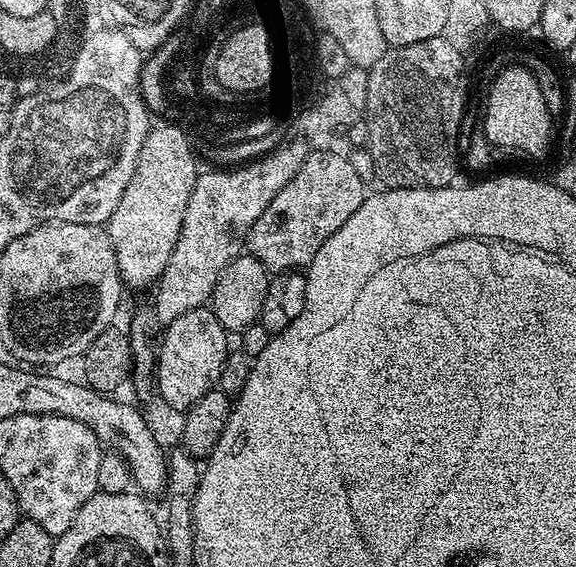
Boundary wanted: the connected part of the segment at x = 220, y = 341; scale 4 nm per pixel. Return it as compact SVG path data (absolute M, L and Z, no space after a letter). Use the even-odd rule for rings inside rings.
M210 307L185 311L173 319L162 330L161 340L157 345L157 364L155 379L157 397L171 409L186 411L201 399L201 395L210 393L219 384L221 367L225 367L225 359L229 352L227 346L228 330L217 319Z

